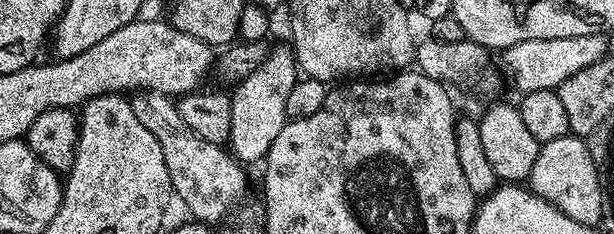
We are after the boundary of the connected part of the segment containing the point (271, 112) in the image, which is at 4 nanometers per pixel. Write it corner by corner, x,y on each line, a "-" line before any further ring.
293,46
272,47
267,50
262,64
233,88
230,95
232,125
228,150
239,163
249,165
257,159
258,162
265,160
268,149
272,149
272,141
276,141
280,129
284,129
288,122
288,93
292,93
292,85
296,85
299,78
300,68
298,59
294,56

